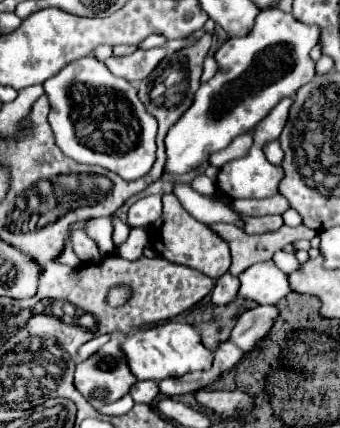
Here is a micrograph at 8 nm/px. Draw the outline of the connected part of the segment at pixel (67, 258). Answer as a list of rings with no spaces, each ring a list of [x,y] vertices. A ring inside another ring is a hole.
[[[68,231],[68,239],[66,239],[66,245],[64,249],[60,251],[60,255],[56,257],[56,263],[62,263],[62,265],[68,265],[68,267],[76,267],[78,263],[78,257],[72,249],[72,231]]]

